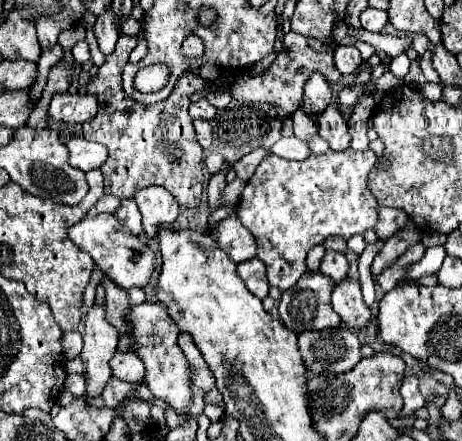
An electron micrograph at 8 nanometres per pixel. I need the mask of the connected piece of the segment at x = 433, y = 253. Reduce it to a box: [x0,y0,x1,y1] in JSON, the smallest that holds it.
[407,246,445,280]

